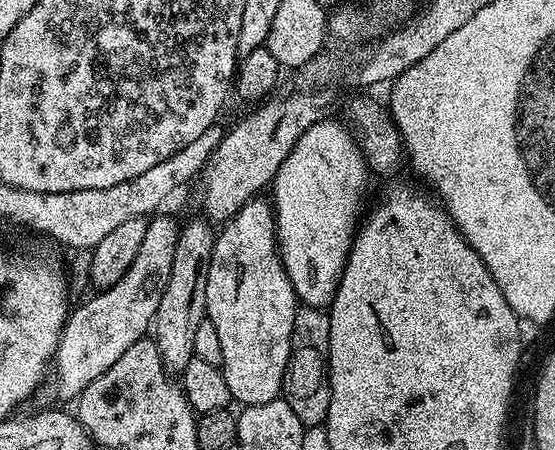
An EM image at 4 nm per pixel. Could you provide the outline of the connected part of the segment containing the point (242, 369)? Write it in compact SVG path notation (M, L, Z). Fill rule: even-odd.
M254 198L245 203L234 214L233 219L216 233L211 254L211 266L207 274L206 317L215 326L223 349L220 369L227 378L227 390L231 390L238 405L262 404L278 399L282 395L284 370L288 366L291 350L292 323L299 307L291 278L287 278L285 267L277 251L277 234L273 214L268 203Z

